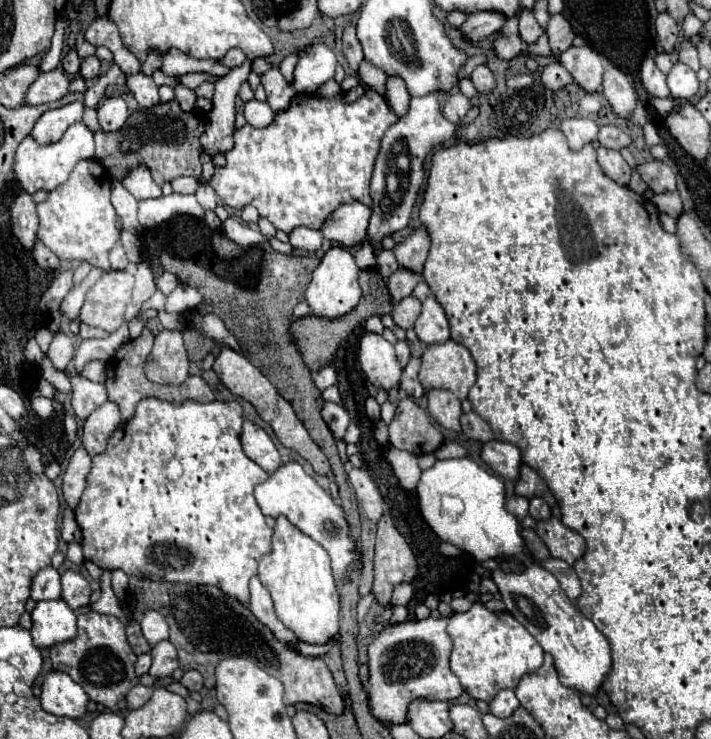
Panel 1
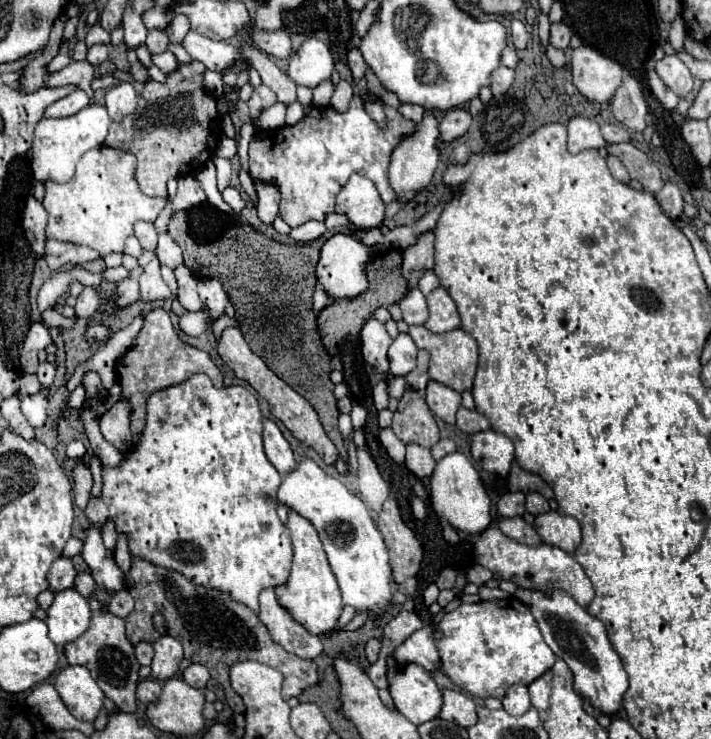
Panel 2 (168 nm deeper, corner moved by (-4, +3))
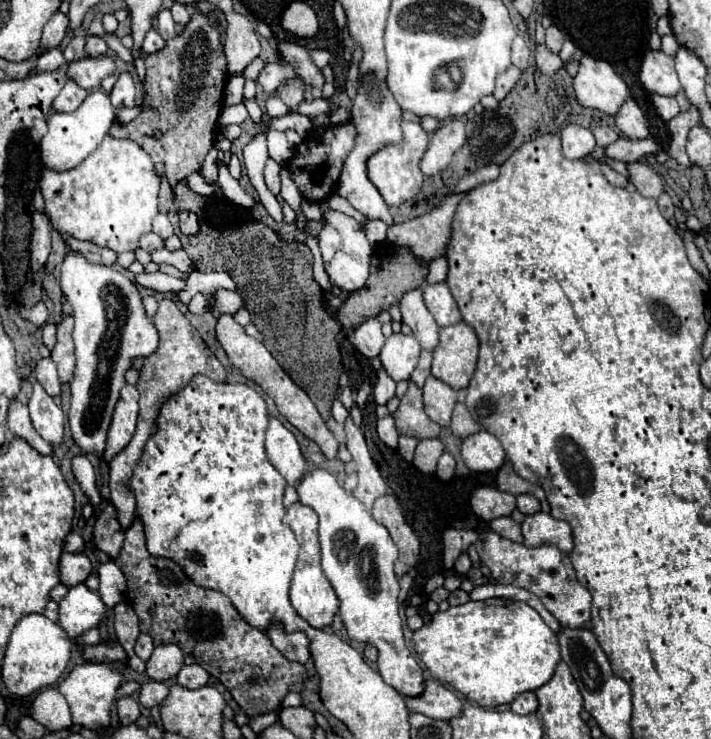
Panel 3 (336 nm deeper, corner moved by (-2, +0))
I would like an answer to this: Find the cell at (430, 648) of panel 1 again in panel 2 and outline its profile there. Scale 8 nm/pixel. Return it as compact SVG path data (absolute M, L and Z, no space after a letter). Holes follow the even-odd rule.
M433 624L417 630L415 634L411 634L403 644L399 644L395 648L395 658L401 662L401 664L407 664L407 662L415 662L415 664L421 664L425 670L433 670L433 668L439 668L439 654L437 654L437 648L435 648L435 640L433 638L439 638L441 634L435 630Z

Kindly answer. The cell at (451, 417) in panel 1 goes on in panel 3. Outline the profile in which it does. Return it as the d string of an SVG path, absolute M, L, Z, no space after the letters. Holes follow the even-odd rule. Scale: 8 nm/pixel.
M427 377L423 387L425 413L439 425L447 427L451 423L451 411L457 403L457 393L435 377Z

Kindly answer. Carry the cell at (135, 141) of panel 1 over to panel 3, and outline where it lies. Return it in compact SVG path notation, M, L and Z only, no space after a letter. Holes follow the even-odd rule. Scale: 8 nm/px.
M197 11L179 37L167 41L165 49L145 57L145 65L145 95L139 117L127 125L115 121L109 133L117 139L139 143L153 159L155 175L165 177L169 185L177 185L187 175L201 169L201 163L217 137L215 129L223 109L223 89L227 79L219 29L207 15ZM155 131L161 131L161 137L155 137Z

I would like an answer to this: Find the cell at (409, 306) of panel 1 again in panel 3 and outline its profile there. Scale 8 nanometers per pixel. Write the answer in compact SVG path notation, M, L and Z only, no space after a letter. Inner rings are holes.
M413 289L413 291L405 293L401 303L399 303L399 309L403 315L403 323L411 327L419 345L423 349L431 351L439 343L439 327L437 327L433 315L425 307L423 291Z

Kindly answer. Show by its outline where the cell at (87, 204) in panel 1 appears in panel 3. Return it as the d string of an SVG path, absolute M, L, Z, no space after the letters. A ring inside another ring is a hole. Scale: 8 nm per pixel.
M107 135L99 149L75 169L65 173L45 169L41 191L45 213L55 231L121 253L137 249L139 237L151 231L151 221L157 215L159 179L153 173L151 157L135 141Z

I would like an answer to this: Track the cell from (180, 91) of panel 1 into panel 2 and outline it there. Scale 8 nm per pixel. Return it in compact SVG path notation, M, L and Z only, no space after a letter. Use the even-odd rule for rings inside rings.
M161 52L161 54L153 54L151 56L153 64L163 70L163 72L173 72L175 66L177 66L177 58L171 54L171 52Z

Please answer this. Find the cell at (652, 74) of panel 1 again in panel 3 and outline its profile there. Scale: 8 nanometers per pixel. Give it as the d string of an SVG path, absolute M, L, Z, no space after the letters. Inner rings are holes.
M653 95L653 103L657 107L657 113L663 117L663 121L673 119L679 113L679 105L675 97L663 97L663 95Z

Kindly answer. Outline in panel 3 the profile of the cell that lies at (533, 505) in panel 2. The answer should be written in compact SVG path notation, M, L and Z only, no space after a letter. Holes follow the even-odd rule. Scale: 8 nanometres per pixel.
M519 495L519 497L517 497L517 509L519 509L523 515L533 515L533 513L539 513L539 511L541 511L539 501L537 501L533 495Z

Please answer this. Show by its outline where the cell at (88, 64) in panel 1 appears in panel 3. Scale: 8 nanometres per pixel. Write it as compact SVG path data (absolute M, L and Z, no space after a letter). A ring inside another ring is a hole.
M93 35L87 37L85 51L87 51L89 57L101 57L101 55L105 55L107 49L109 49L109 47L107 47L107 43L103 41L103 37L93 37Z

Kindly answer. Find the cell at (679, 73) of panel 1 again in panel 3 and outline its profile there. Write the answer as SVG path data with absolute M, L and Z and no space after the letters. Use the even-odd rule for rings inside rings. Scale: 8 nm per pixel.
M649 51L643 57L639 79L651 93L673 97L681 91L681 83L675 71L675 59L665 55L663 51Z

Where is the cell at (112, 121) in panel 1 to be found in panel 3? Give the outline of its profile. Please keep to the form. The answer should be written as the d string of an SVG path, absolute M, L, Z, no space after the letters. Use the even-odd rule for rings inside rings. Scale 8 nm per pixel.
M129 73L119 75L109 97L111 97L113 107L135 107L137 105L137 89Z

